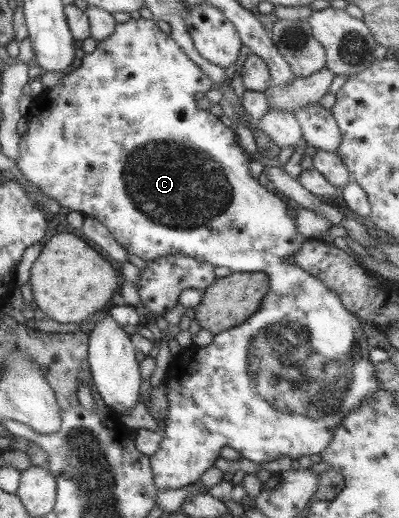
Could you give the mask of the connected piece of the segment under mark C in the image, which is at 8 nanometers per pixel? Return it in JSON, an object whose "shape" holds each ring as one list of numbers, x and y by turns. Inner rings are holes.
{"shape":[[130,18,129,21,116,23,113,32,107,38,96,41,95,49,84,54,83,63,77,69,61,77,56,85,43,88,43,91,32,99,26,115,27,132,20,137,19,158,16,162,17,170,23,178,44,197,55,200,59,207,68,208,69,211,77,210,84,217,101,222,115,242,130,255,137,256,147,263,155,258,184,255,200,262,207,262,213,268,228,268,232,273,261,272,270,282,267,297,243,324,212,335,212,341,207,346,187,349,170,363,169,373,163,379,166,387,167,414,160,423,162,437,158,449,149,457,153,482,157,490,183,488,194,484,207,468,214,466,215,460,219,458,219,450,223,446,233,448,251,467,277,460,280,456,288,456,291,459,298,459,300,456,315,458,329,444,339,421,353,408,361,406,361,400,369,398,373,391,379,389,374,377,373,363,368,359,368,351,371,348,365,341,365,334,361,330,358,318,345,310,337,295,323,282,291,263,291,256,299,250,301,243,307,240,297,232,290,216,291,210,276,192,268,192,249,175,248,164,251,156,245,155,235,141,237,136,233,127,226,128,219,121,218,115,201,110,195,105,193,93,205,93,212,86,209,77,189,60,168,34,158,29,153,19]]}

